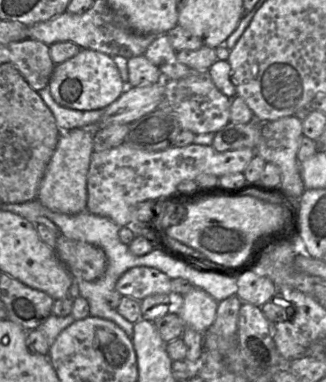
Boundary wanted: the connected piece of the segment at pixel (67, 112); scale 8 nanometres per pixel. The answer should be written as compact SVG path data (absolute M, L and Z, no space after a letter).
M48 86L38 91L38 94L53 113L61 131L74 128L93 128L104 112L104 109L81 111L60 106L51 96Z

